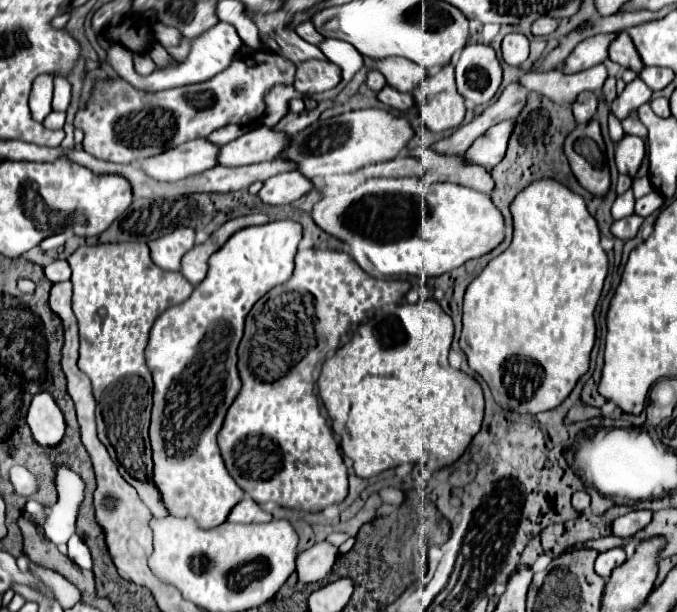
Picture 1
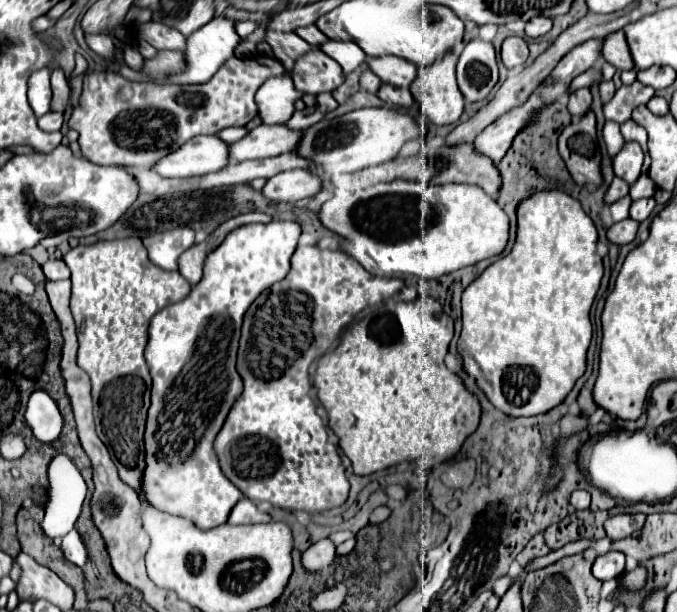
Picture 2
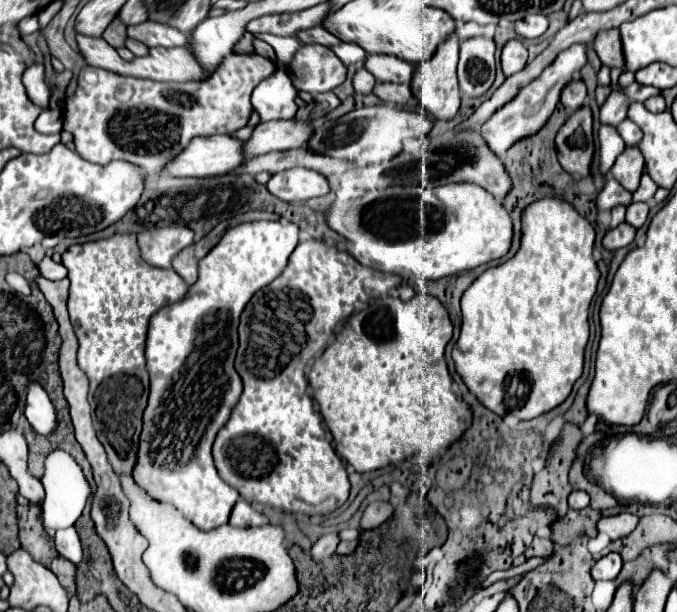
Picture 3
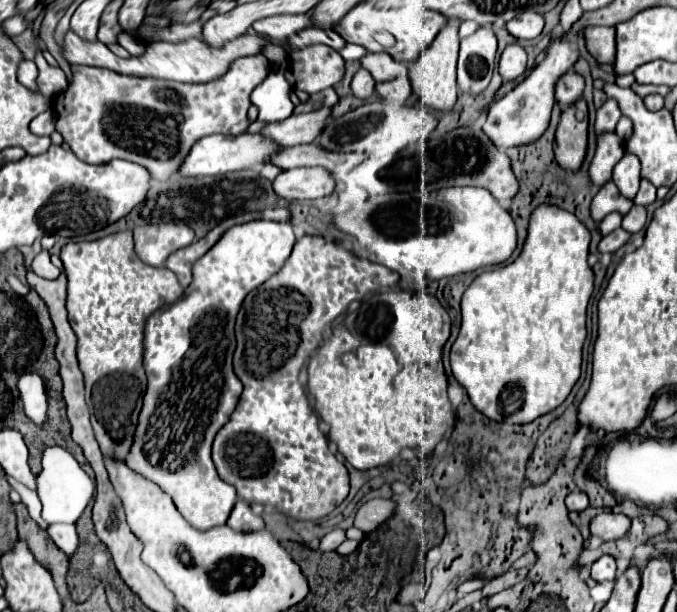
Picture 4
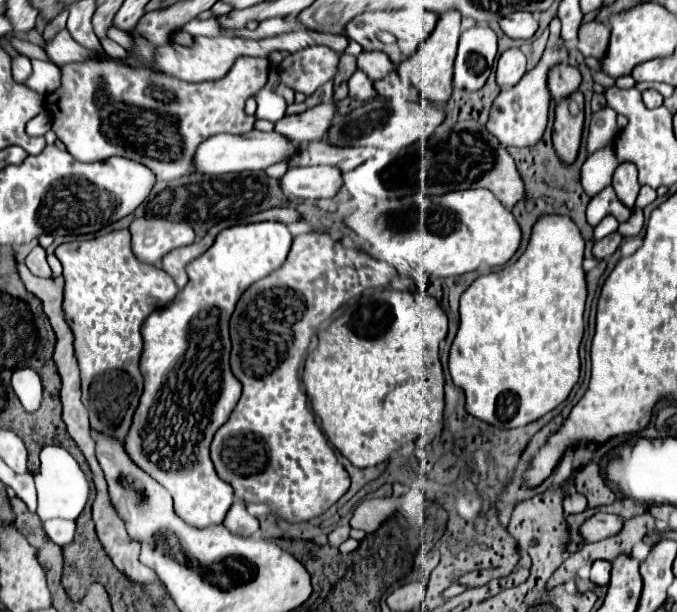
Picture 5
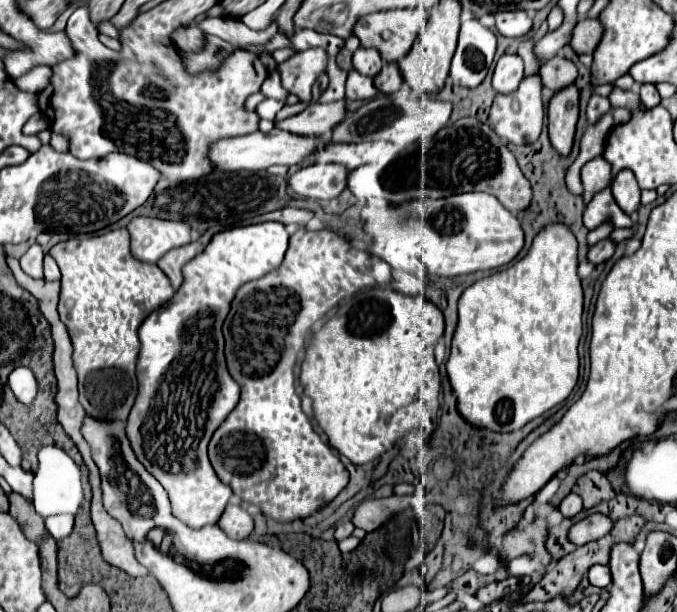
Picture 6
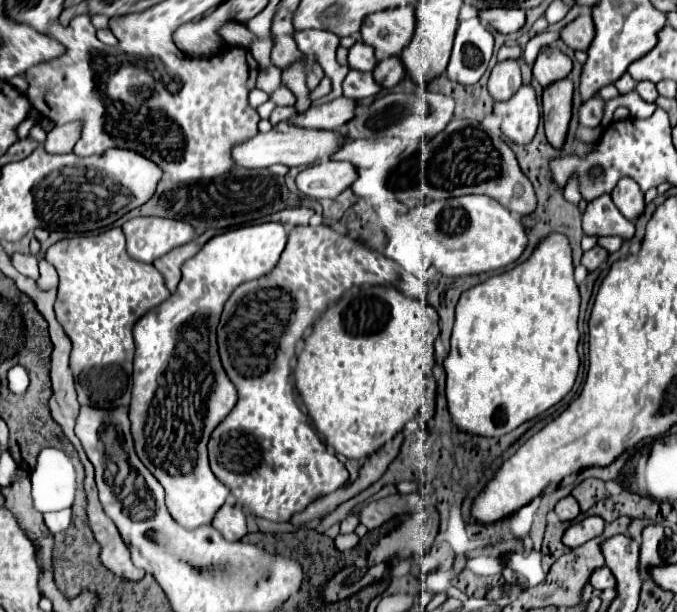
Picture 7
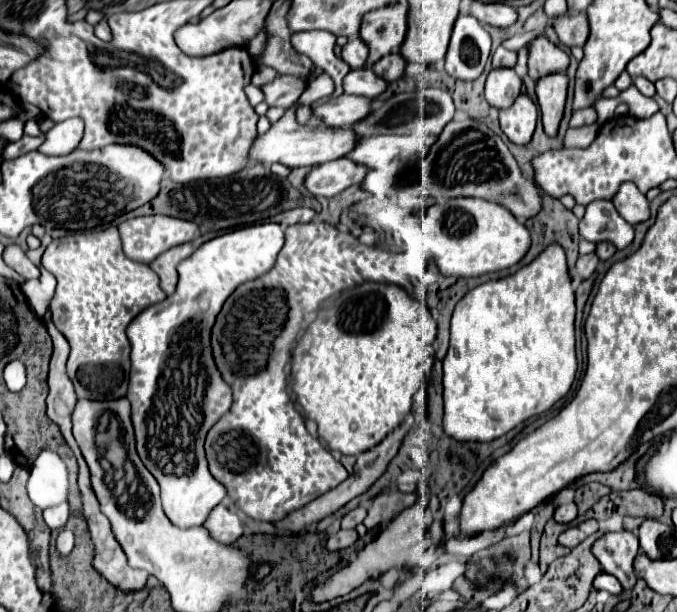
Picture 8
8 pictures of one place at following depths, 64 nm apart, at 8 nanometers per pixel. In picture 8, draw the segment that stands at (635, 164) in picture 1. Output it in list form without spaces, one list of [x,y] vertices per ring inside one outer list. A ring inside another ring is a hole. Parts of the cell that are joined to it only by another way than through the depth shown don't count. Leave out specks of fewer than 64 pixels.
[[[630,182],[620,184],[620,190],[612,198],[612,204],[616,206],[618,214],[630,224],[638,224],[638,222],[644,222],[644,220],[650,218],[648,200],[636,188],[636,184],[630,184]]]

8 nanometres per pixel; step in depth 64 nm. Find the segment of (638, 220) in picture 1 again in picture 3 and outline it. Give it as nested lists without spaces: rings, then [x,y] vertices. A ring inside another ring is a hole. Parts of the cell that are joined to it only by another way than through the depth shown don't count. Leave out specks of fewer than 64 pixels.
[[[622,222],[616,228],[612,228],[612,230],[606,232],[606,236],[604,236],[604,248],[608,248],[608,250],[624,248],[624,246],[628,246],[634,240],[634,236],[636,236],[636,228],[630,226],[630,224],[626,224],[626,222]]]

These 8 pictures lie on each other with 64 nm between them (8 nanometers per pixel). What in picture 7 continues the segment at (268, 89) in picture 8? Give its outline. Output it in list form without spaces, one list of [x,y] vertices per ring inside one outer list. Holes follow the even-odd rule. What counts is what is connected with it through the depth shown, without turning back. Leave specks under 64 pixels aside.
[[[282,84],[282,86],[280,86],[280,90],[278,90],[278,92],[274,92],[270,98],[272,98],[278,106],[294,106],[294,102],[296,102],[294,94],[292,94],[288,88],[284,88],[284,84]]]

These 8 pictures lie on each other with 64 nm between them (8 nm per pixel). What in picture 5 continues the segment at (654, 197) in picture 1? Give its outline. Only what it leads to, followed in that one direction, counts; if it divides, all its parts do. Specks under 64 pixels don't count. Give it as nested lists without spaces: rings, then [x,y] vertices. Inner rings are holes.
[[[634,208],[630,218],[620,224],[618,232],[622,232],[622,236],[636,236],[636,234],[640,234],[642,226],[644,226],[644,214],[640,208]]]

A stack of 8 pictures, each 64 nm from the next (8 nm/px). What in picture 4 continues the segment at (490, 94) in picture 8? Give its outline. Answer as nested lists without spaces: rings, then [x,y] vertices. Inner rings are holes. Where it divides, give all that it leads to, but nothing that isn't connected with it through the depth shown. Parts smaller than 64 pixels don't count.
[[[508,44],[500,56],[500,74],[504,80],[514,80],[526,70],[526,50],[520,44]]]

